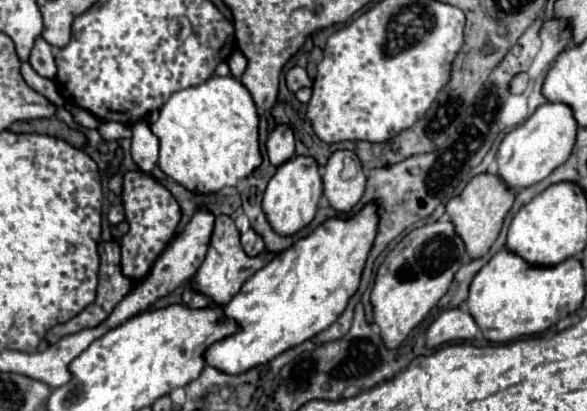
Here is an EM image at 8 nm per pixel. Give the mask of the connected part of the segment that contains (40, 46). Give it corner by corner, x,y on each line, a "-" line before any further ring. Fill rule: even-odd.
42,38
36,40
32,54
30,54
30,66
44,78
54,80
56,78
56,62
54,62
54,52
52,46
48,42
44,42

